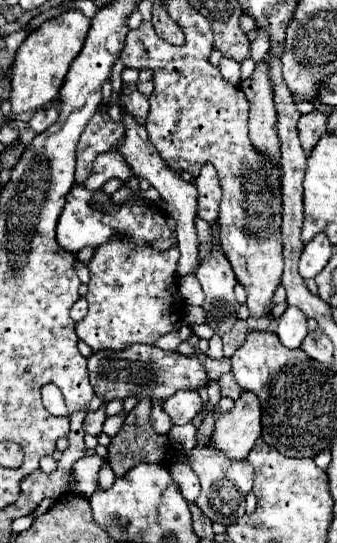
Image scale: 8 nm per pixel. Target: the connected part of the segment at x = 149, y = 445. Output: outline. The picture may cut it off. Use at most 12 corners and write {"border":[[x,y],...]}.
{"border":[[138,400],[108,446],[122,478],[140,462],[168,464],[180,450],[150,424],[152,400]]}

